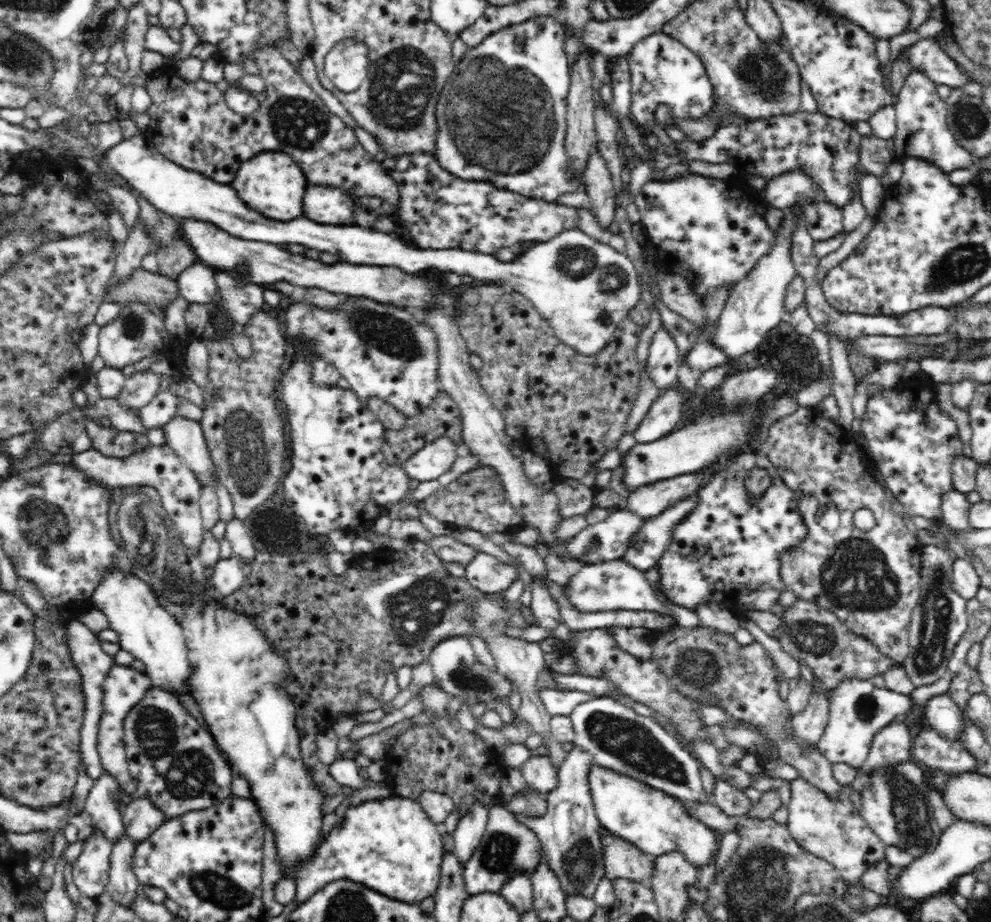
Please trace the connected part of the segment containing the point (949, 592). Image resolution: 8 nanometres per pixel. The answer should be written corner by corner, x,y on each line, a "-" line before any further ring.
924,546
921,551
919,602
912,612
912,622
908,630
910,650
902,662
906,675
916,688
947,676
948,661
954,646
967,629
967,601
950,588
951,564
955,558
956,555
950,550
944,551
938,547

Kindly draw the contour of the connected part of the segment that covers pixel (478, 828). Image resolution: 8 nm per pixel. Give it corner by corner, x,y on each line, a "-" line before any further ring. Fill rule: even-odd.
476,801
471,804
469,811
459,818
453,832
453,853
458,857
462,870
465,862
468,862
469,857
480,844
487,825
489,809
490,806
484,805
482,801

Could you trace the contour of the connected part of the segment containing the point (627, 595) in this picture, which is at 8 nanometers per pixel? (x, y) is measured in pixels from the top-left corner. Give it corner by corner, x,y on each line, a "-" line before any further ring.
623,558
582,565
564,586
566,597
581,612
608,612
608,610
636,610
668,615
666,604
656,597
644,571
630,566

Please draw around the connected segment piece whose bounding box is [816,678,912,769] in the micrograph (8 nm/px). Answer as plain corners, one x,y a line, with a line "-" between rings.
844,679
835,689
829,691
829,695
830,714
824,734
816,745
817,749
832,764
844,763
855,769
864,764
873,736
912,708
910,695
878,688
870,679

